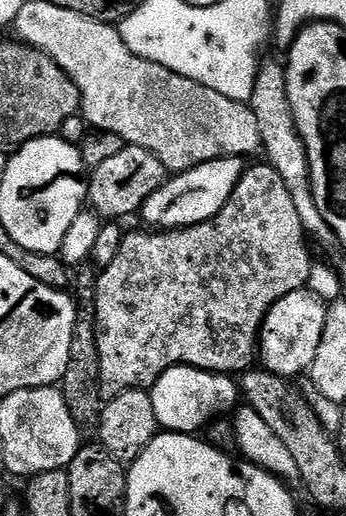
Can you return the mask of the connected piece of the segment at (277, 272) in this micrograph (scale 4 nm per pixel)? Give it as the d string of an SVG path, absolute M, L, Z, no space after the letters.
M260 162L246 169L243 177L237 182L233 194L221 206L221 210L213 218L188 228L172 228L170 230L142 230L124 235L121 250L117 250L117 258L109 262L109 266L98 273L96 282L96 346L100 358L100 378L102 391L107 394L128 392L134 388L150 390L161 374L165 374L170 367L195 367L197 370L219 373L225 376L242 374L252 367L257 360L259 346L259 327L263 325L265 314L285 294L293 294L298 288L307 288L307 279L311 273L313 257L307 249L309 237L303 231L301 214L297 214L297 206L293 206L293 198L289 189L285 187L285 180L271 165Z

